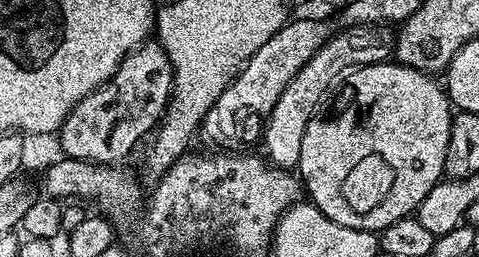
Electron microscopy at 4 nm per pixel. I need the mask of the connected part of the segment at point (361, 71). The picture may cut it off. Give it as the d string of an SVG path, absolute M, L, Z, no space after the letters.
M384 62L382 64L370 64L364 68L353 68L346 73L351 84L347 84L347 96L351 96L351 108L339 116L339 120L331 120L327 124L319 114L311 119L309 126L305 126L305 138L301 138L301 154L297 165L297 175L302 187L309 195L310 203L316 204L337 226L353 226L353 230L369 230L373 233L380 233L385 226L393 226L401 218L412 215L418 209L419 203L437 186L439 181L445 176L445 158L449 150L449 130L451 129L451 118L453 115L453 105L450 96L447 95L446 87L439 84L434 75L422 72L416 68L410 68L398 62Z

